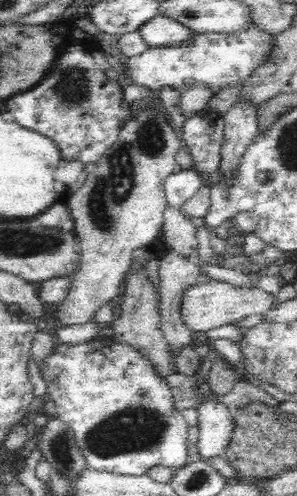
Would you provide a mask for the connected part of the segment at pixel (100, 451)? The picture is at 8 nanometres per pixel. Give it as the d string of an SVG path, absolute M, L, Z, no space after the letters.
M104 330L92 340L80 344L56 342L53 352L40 364L39 369L44 382L46 382L46 394L56 404L56 416L74 431L75 441L84 455L87 466L91 469L126 476L140 476L146 474L146 470L152 468L152 466L164 465L175 470L184 466L193 458L187 452L186 439L189 425L180 414L180 410L175 407L175 397L172 396L171 388L167 385L167 379L159 375L155 365L151 364L151 360L148 360L146 354L140 352L139 349L132 348L132 345L118 340L109 331Z

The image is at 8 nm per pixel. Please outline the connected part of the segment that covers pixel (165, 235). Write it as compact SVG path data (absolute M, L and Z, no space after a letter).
M167 204L163 213L161 236L168 248L196 259L198 242L196 227L181 214L180 210Z

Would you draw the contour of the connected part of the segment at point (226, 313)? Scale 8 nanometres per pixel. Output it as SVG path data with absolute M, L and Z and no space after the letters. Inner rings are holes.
M205 278L202 282L190 286L183 296L181 315L185 325L194 333L206 332L227 324L235 324L250 315L257 317L267 313L276 302L276 295L268 294L260 288L234 288L226 282L217 282Z

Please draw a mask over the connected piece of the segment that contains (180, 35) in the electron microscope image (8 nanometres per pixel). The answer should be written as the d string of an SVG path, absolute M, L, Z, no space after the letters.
M156 15L139 28L150 47L174 48L191 43L198 35L191 28L167 16Z

